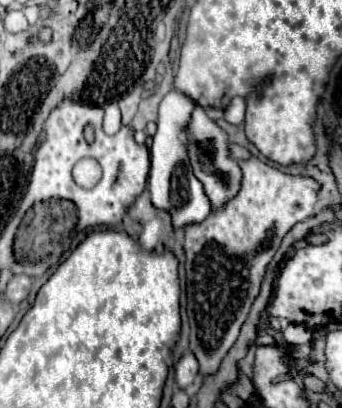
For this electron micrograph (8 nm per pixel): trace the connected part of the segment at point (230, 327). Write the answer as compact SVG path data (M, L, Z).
M250 155L250 159L246 161L238 161L240 169L242 169L242 187L240 191L236 193L236 197L232 197L230 201L226 201L226 205L222 205L222 209L214 209L206 221L198 223L198 225L190 225L186 227L186 233L184 233L184 255L186 255L186 295L188 295L188 319L190 319L190 351L196 355L198 363L200 363L200 373L202 375L210 375L210 373L216 373L224 355L228 353L228 349L234 345L234 341L238 339L238 333L240 333L240 327L242 323L246 321L248 317L248 311L256 299L256 295L260 293L260 283L264 279L264 273L266 273L266 267L268 263L272 261L274 253L278 251L280 247L280 241L282 237L298 223L298 221L304 221L308 219L312 213L314 213L314 205L318 201L318 191L320 191L320 183L312 177L304 177L304 175L288 175L288 173L282 173L280 169L276 167L270 167L266 165L264 161L260 161L256 155Z

